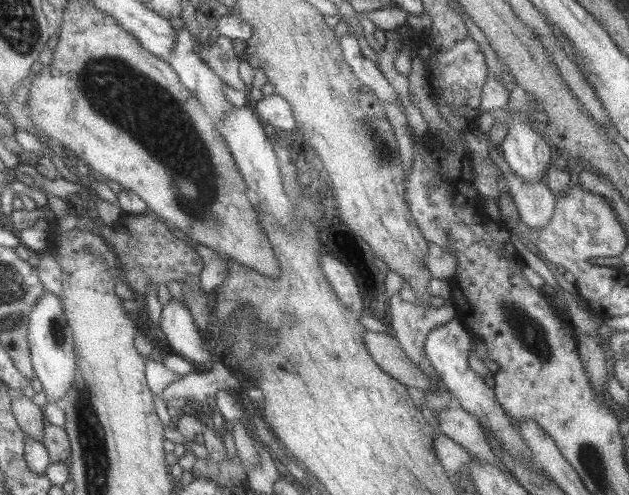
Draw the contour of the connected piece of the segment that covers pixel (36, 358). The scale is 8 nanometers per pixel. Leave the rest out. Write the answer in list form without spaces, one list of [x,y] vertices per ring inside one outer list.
[[[47,290],[43,291],[41,299],[33,305],[33,312],[29,314],[29,318],[28,341],[34,376],[41,381],[48,402],[54,402],[54,400],[63,402],[62,398],[74,384],[77,357],[73,331],[65,316],[62,300]]]

